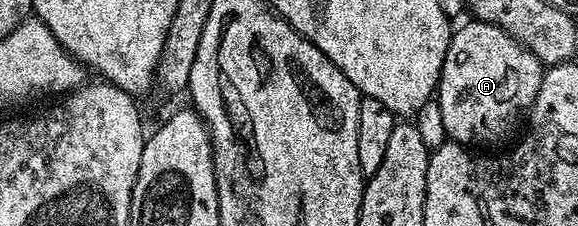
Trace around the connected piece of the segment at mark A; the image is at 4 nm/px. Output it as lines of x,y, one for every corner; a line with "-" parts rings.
471,19
469,23
462,24
459,28
457,25
451,31
450,41
448,42
448,54
444,54
444,66
440,70
436,99
440,106
440,114
444,117
444,130
447,137
456,144
465,144
467,146
475,146
474,144
502,144
517,130
518,123
521,120
523,123
524,117
536,102
536,94
540,94
540,82
542,81
544,65
536,58
536,54
532,54
520,41
509,36
500,26
476,19

